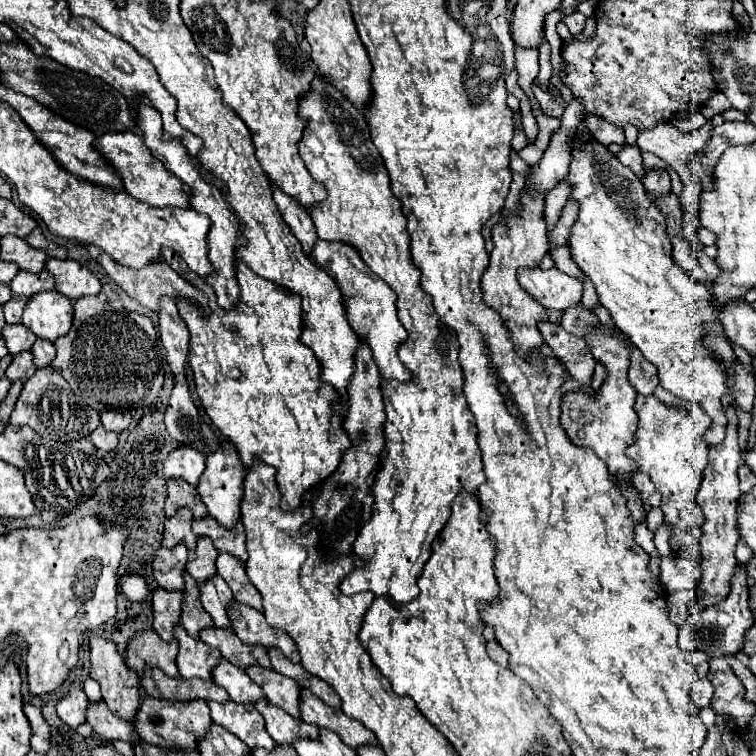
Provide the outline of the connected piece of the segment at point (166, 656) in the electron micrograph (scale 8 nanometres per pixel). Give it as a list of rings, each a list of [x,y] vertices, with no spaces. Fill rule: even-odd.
[[[150,629],[130,641],[126,651],[126,663],[128,667],[136,669],[138,675],[142,675],[144,667],[158,667],[170,677],[180,677],[176,667],[176,655],[178,643],[166,643]]]

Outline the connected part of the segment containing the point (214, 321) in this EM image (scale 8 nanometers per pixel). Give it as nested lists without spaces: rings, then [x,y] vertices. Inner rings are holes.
[[[164,249],[162,255],[172,269],[184,273],[184,279],[206,293],[212,309],[210,317],[204,319],[202,309],[194,303],[178,301],[178,311],[190,329],[188,363],[208,417],[236,443],[244,467],[250,467],[254,457],[276,467],[284,511],[300,507],[304,491],[334,473],[344,451],[352,445],[342,429],[342,417],[332,409],[334,399],[338,399],[334,387],[320,381],[318,359],[298,341],[302,331],[300,299],[238,263],[240,305],[234,311],[224,311],[204,279],[182,271],[184,263],[172,249]]]

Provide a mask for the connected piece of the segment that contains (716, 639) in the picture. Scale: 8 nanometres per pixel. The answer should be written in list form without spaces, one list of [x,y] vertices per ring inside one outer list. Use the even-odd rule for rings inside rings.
[[[736,565],[734,577],[730,581],[730,595],[708,609],[702,609],[696,615],[690,615],[684,623],[684,627],[678,631],[678,645],[684,651],[692,651],[692,649],[702,649],[706,653],[710,653],[712,657],[722,657],[722,655],[734,655],[742,649],[744,645],[744,631],[754,623],[754,615],[748,607],[748,585],[746,585],[748,573],[744,565]]]

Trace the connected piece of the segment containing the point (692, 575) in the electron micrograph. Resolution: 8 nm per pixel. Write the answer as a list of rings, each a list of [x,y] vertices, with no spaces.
[[[668,555],[660,564],[660,581],[667,591],[694,590],[700,581],[700,567],[680,555]]]

